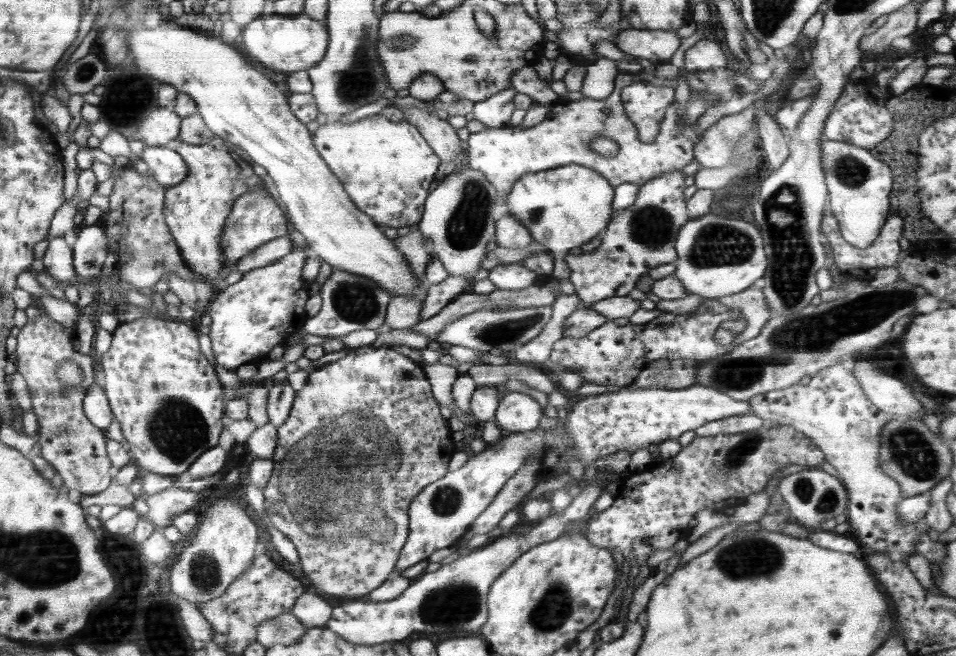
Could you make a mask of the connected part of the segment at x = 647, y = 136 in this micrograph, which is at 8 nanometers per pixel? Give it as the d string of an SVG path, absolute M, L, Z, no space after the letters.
M634 82L622 89L620 98L624 112L640 130L640 138L652 143L658 135L665 111L674 104L675 90L652 83Z

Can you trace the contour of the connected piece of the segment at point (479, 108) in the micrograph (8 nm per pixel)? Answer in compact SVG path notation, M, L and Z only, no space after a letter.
M513 87L502 90L502 93L494 94L493 97L474 104L470 114L474 119L480 120L488 128L503 128L507 126L515 105L512 103L518 91Z

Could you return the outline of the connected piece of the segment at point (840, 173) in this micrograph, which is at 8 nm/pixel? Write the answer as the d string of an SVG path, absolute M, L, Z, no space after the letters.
M828 140L822 142L821 163L830 195L830 212L839 220L841 234L852 246L864 249L872 245L892 211L891 167L862 147Z

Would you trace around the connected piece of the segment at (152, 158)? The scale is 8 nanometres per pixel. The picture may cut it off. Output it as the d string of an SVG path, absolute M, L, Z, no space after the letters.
M174 145L146 146L141 154L148 168L154 171L151 176L168 189L181 185L190 176L190 163Z

